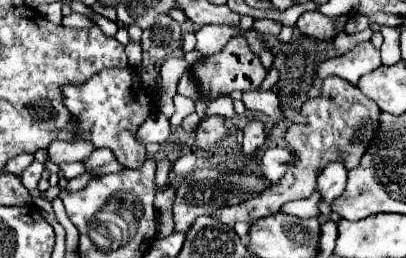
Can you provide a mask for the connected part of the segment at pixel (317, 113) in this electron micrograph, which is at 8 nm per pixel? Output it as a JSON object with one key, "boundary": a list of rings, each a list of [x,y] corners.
{"boundary":[[[326,77],[322,85],[322,95],[316,99],[308,99],[302,107],[302,115],[306,117],[306,123],[292,125],[286,131],[286,143],[296,155],[292,171],[288,171],[288,175],[284,175],[284,179],[280,179],[278,183],[272,183],[272,187],[268,187],[268,191],[264,191],[256,199],[220,209],[220,223],[234,225],[236,221],[256,221],[264,215],[280,211],[282,205],[288,201],[310,197],[316,187],[316,169],[322,169],[332,161],[340,161],[348,169],[354,169],[360,163],[368,143],[372,141],[372,135],[376,135],[380,109],[376,107],[376,103],[364,97],[364,93],[356,85],[340,77]]]}

